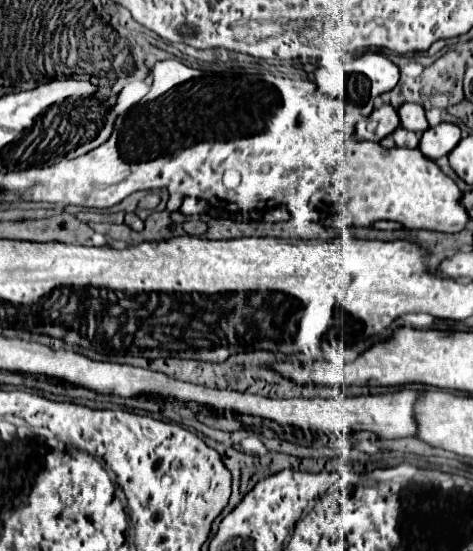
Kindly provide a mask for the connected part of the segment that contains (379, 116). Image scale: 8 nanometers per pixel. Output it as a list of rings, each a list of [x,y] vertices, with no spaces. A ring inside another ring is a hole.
[[[380,105],[376,111],[372,111],[372,115],[362,125],[358,125],[356,133],[358,133],[360,139],[380,141],[386,135],[390,135],[394,129],[398,129],[398,125],[400,125],[400,119],[398,119],[396,109],[392,105]],[[368,121],[376,121],[378,123],[374,131],[368,131]]]

